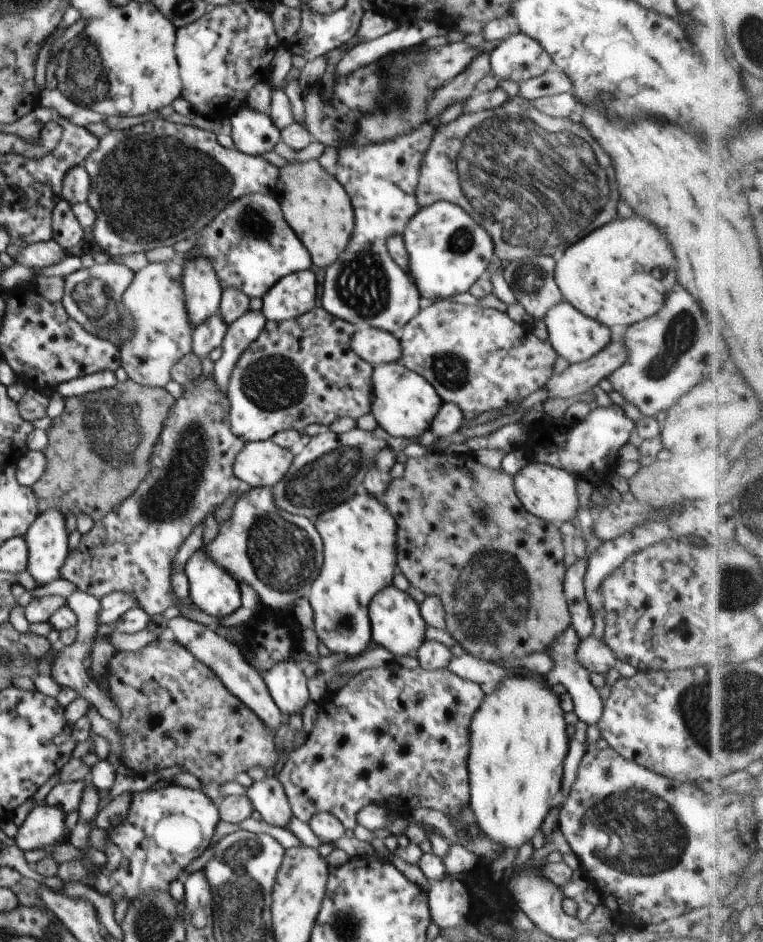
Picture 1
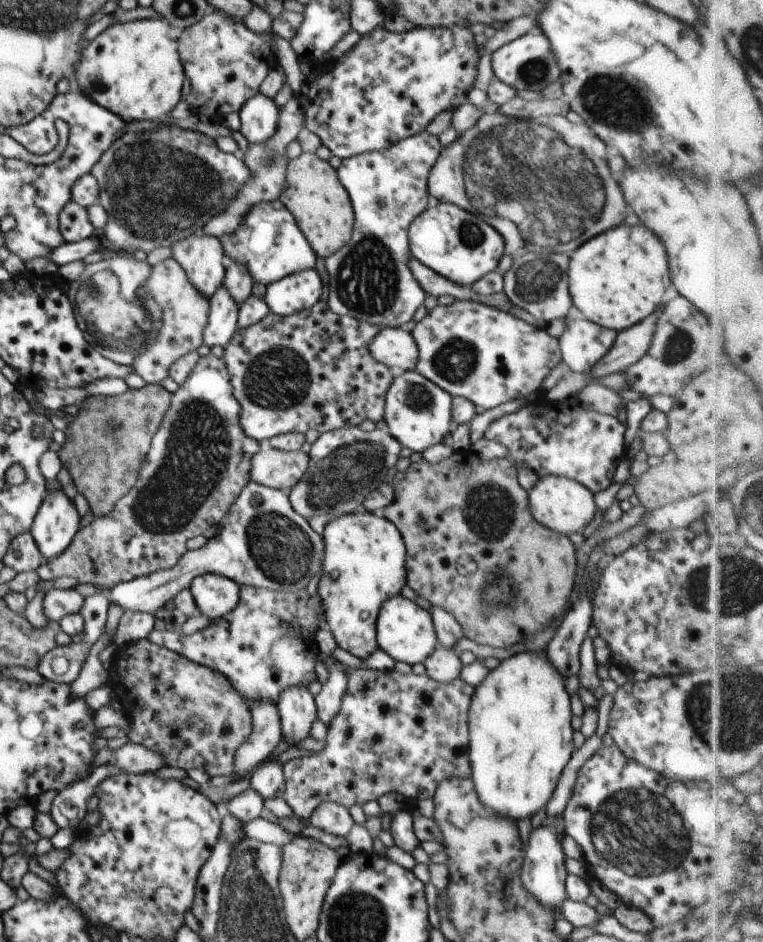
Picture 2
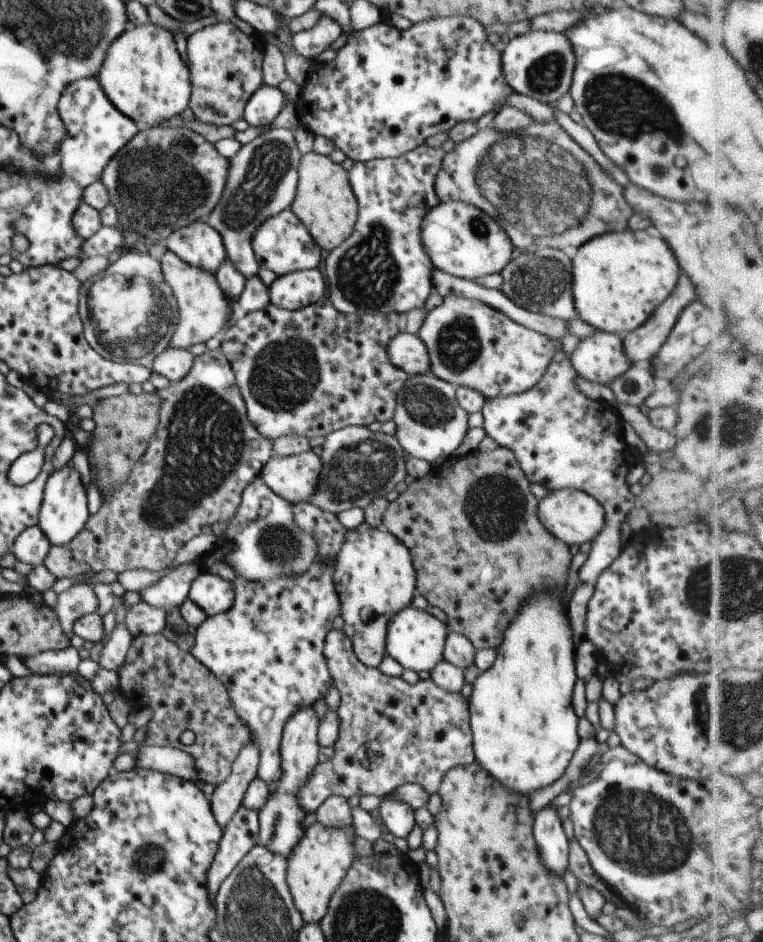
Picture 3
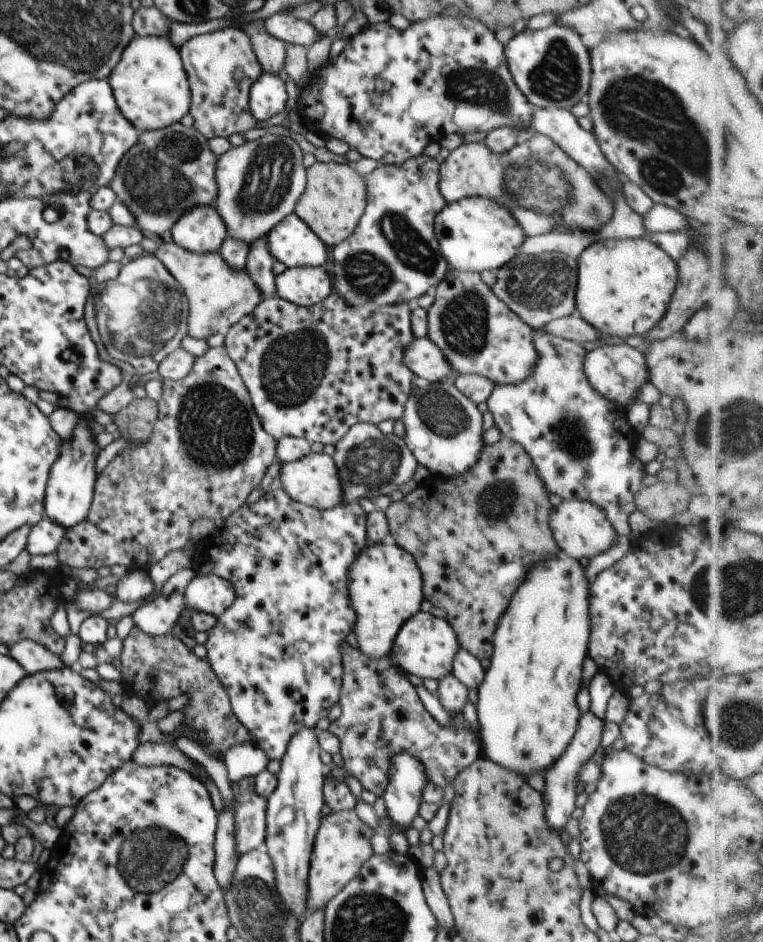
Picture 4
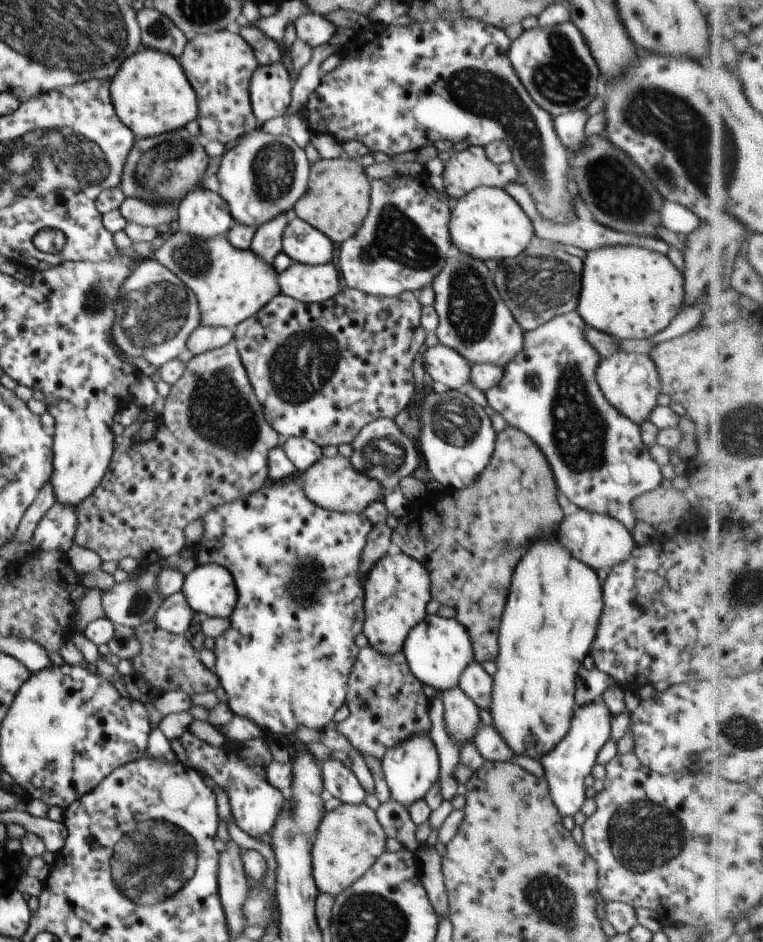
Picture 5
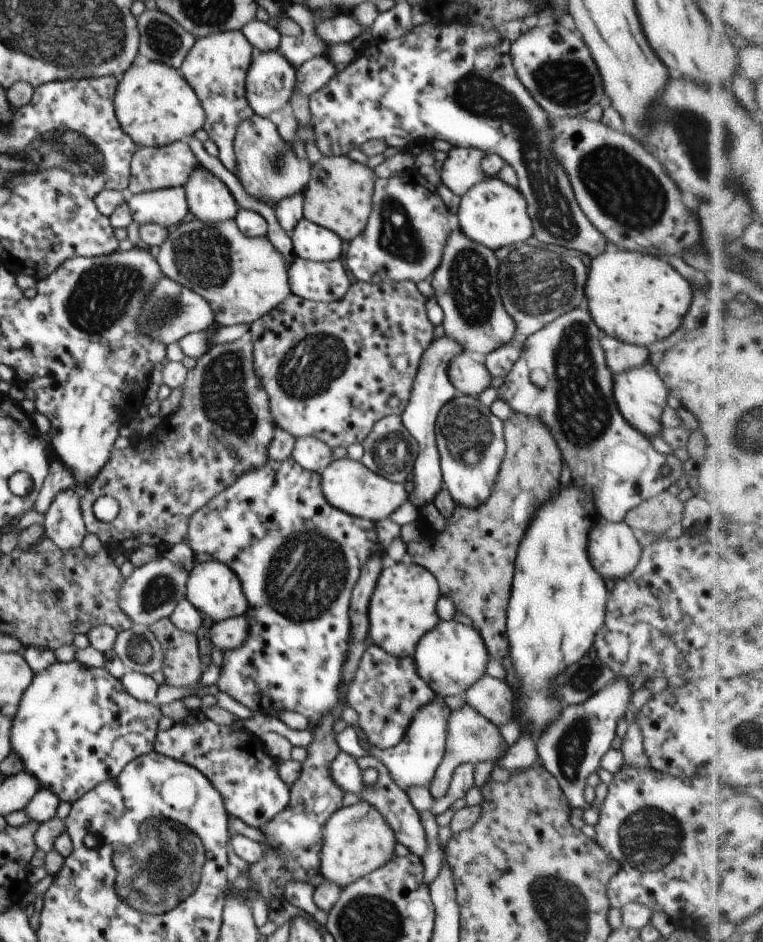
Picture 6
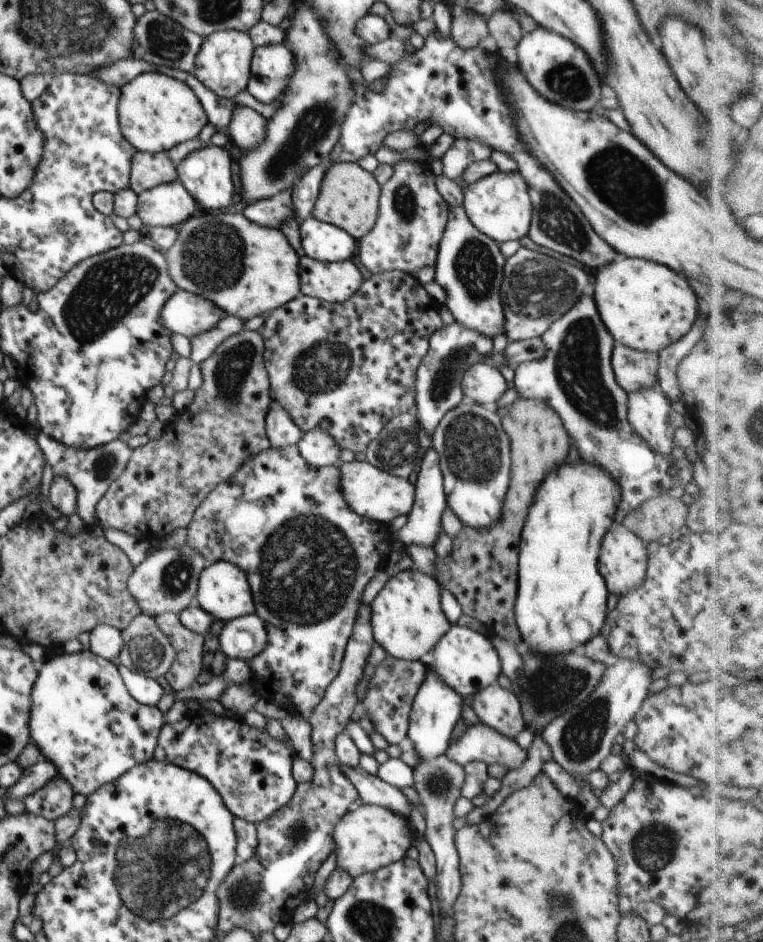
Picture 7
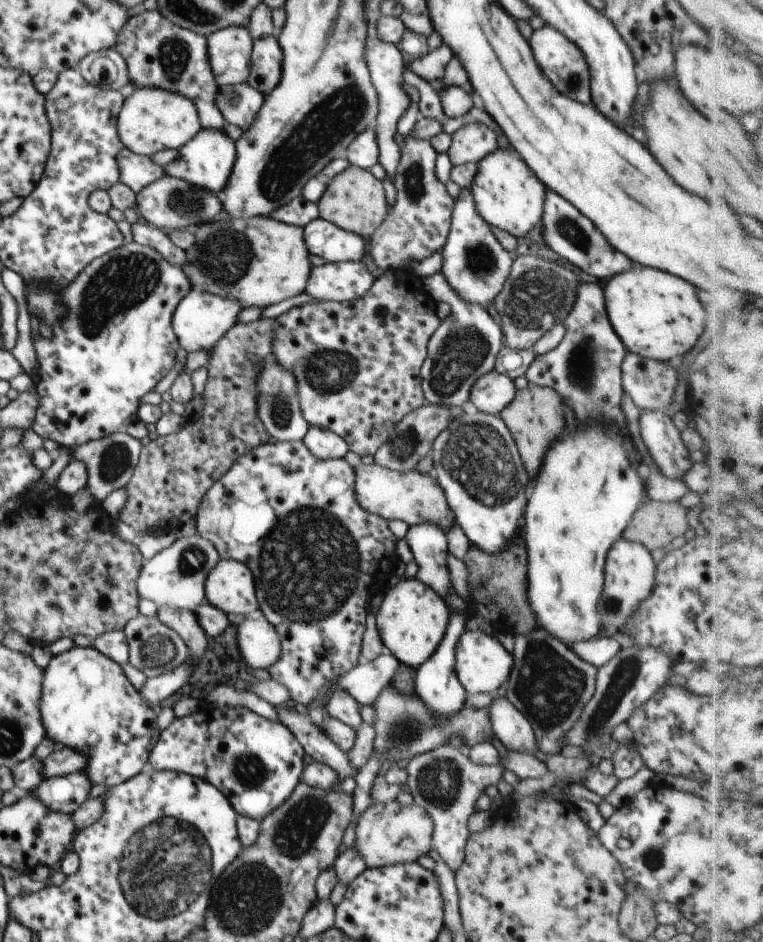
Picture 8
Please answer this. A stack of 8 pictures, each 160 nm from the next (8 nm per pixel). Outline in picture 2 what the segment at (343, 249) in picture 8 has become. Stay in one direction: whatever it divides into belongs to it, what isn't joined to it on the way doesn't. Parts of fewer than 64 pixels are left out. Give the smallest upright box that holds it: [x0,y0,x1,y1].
[220,201,317,287]

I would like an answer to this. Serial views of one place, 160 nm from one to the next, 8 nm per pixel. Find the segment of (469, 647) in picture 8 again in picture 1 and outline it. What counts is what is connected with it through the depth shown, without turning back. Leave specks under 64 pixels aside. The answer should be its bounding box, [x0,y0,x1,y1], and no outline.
[369,585,426,656]

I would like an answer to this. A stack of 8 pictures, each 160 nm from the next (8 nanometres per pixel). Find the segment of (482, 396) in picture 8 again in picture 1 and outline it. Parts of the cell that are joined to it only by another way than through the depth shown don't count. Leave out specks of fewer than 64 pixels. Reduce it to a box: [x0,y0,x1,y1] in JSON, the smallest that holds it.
[351,327,403,366]

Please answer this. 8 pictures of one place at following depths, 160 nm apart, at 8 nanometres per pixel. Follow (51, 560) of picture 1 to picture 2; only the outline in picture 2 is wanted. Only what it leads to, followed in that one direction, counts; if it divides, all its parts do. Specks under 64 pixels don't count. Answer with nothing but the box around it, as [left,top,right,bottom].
[30,490,80,562]

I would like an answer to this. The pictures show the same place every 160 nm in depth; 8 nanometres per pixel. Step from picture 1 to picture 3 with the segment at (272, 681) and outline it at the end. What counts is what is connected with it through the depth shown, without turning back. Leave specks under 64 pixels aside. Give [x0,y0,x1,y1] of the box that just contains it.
[259,707,319,859]

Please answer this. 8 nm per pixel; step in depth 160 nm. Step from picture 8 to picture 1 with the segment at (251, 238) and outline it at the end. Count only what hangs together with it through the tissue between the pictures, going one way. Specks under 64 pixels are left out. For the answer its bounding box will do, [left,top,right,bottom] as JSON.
[118,259,195,388]

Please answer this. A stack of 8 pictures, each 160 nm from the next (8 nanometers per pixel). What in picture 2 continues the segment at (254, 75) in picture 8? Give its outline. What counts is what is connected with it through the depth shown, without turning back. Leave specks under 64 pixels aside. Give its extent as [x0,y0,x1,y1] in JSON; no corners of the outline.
[239,92,279,144]

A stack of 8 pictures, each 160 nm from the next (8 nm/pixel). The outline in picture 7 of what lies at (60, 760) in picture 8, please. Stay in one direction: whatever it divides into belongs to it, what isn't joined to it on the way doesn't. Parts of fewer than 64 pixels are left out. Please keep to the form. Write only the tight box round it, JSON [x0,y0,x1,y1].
[1,758,58,801]

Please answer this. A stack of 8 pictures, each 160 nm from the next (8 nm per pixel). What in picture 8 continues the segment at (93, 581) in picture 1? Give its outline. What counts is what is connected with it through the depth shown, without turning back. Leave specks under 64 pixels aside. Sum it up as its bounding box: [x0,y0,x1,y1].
[120,318,274,533]

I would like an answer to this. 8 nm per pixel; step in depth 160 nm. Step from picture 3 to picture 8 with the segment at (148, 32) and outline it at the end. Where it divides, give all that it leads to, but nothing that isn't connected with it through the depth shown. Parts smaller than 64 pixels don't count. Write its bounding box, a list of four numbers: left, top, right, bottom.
[117,87,202,157]

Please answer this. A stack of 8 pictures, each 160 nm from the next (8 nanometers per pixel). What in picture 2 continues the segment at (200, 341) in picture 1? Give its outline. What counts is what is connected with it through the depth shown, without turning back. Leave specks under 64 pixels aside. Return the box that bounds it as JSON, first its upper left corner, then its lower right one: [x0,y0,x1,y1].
[202,285,239,348]

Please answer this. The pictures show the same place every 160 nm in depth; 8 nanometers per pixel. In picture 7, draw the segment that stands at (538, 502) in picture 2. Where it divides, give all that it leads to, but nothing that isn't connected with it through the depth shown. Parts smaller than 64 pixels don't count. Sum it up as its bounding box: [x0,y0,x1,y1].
[598,522,647,598]

